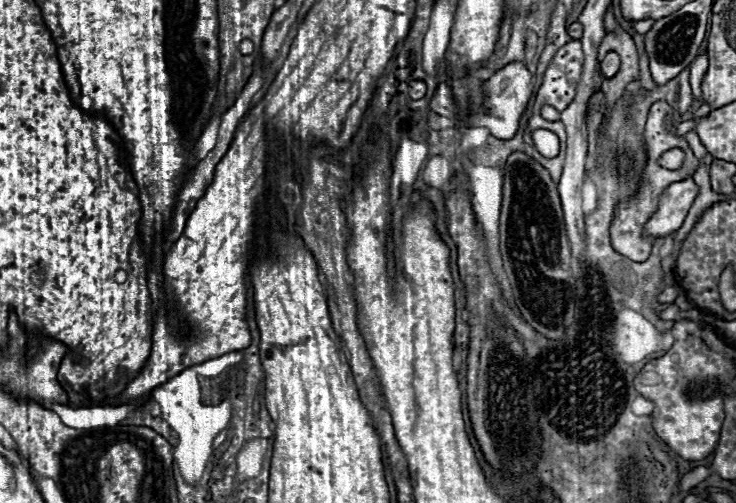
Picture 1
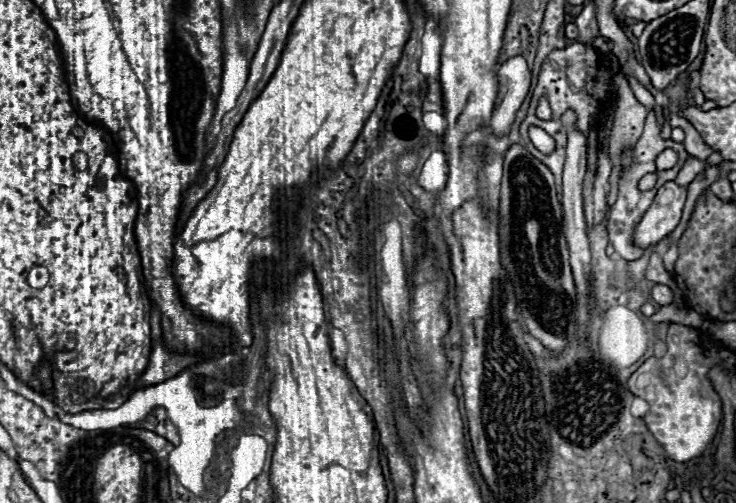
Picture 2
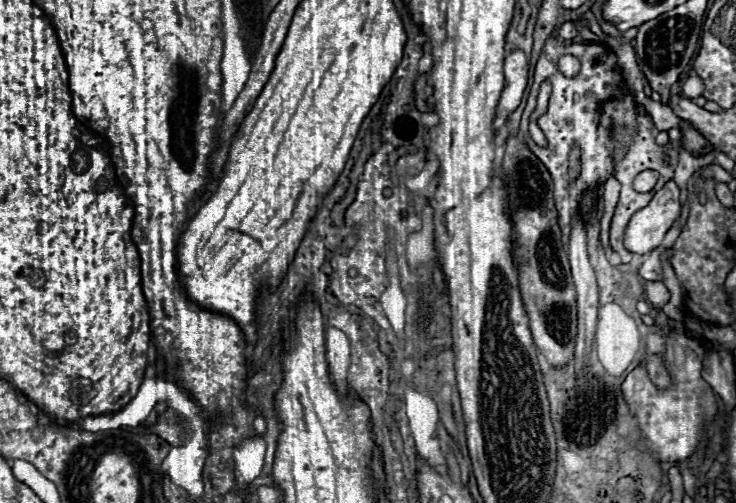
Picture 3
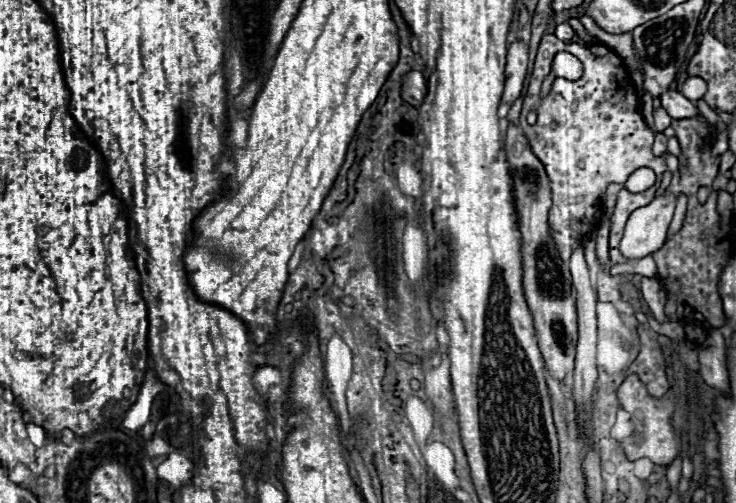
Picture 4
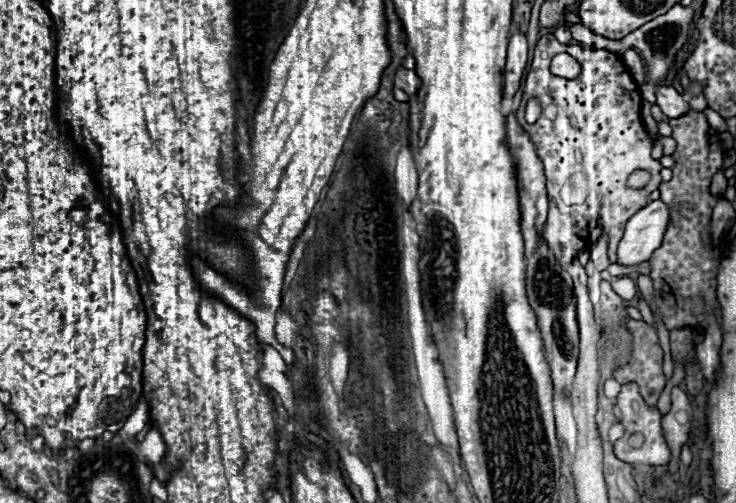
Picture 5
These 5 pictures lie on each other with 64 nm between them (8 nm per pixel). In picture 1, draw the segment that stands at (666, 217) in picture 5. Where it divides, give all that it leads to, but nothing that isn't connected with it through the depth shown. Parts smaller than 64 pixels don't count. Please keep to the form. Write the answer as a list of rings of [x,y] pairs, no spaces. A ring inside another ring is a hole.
[[[692,178],[672,182],[660,196],[658,212],[648,220],[644,232],[654,238],[676,232],[682,226],[696,196],[698,196],[698,184]]]

